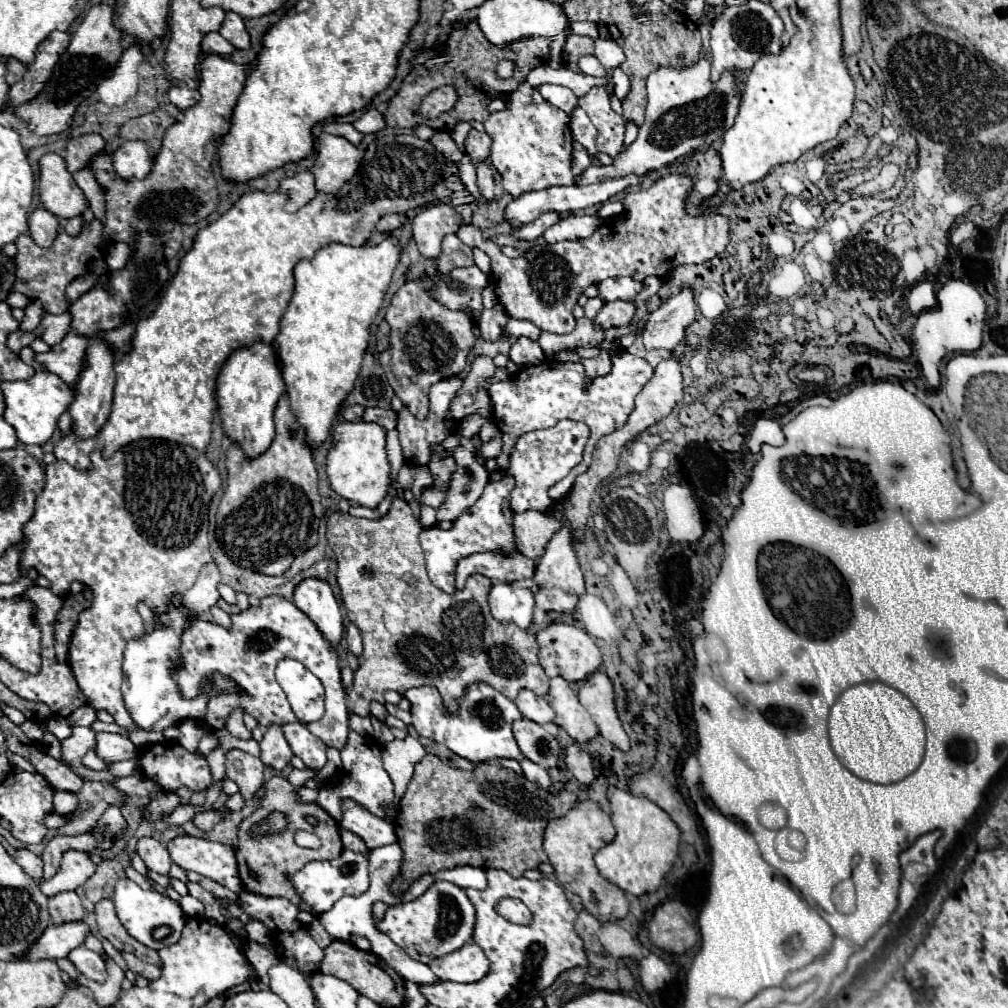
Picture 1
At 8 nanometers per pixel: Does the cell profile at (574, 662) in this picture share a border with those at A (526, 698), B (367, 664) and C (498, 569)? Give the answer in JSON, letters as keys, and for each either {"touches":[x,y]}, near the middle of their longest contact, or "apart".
{"A":"apart","B":{"touches":[541,665]},"C":"apart"}

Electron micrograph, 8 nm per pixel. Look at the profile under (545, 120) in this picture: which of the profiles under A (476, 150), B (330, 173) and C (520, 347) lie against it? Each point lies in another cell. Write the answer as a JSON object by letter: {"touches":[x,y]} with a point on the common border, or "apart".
{"A":{"touches":[490,143]},"B":"apart","C":"apart"}

